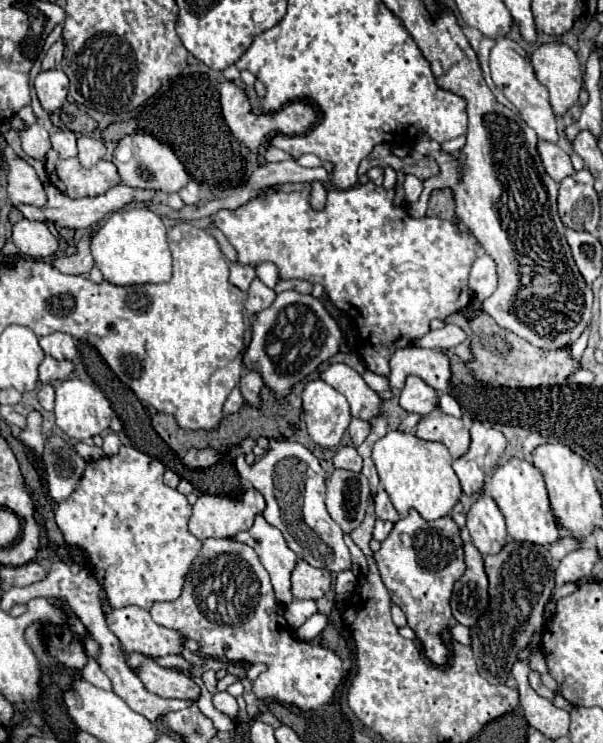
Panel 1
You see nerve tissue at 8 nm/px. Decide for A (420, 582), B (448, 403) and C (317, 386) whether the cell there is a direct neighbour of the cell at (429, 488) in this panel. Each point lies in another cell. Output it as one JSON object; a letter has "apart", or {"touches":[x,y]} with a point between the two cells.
{"A":{"touches":[423,516]},"B":"apart","C":"apart"}

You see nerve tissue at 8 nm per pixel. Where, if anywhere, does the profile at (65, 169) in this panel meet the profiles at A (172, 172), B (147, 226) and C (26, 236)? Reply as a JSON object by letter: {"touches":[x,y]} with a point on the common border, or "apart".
{"A":{"touches":[117,169]},"B":"apart","C":"apart"}

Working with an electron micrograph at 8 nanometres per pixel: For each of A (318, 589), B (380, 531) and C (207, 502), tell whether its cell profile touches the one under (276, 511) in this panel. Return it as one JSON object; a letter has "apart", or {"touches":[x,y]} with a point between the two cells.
{"A":{"touches":[315,566]},"B":"apart","C":{"touches":[263,498]}}

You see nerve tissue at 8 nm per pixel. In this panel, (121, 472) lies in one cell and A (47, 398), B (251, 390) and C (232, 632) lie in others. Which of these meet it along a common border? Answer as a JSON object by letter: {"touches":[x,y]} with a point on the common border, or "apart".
{"A":"apart","B":"apart","C":{"touches":[183,582]}}

